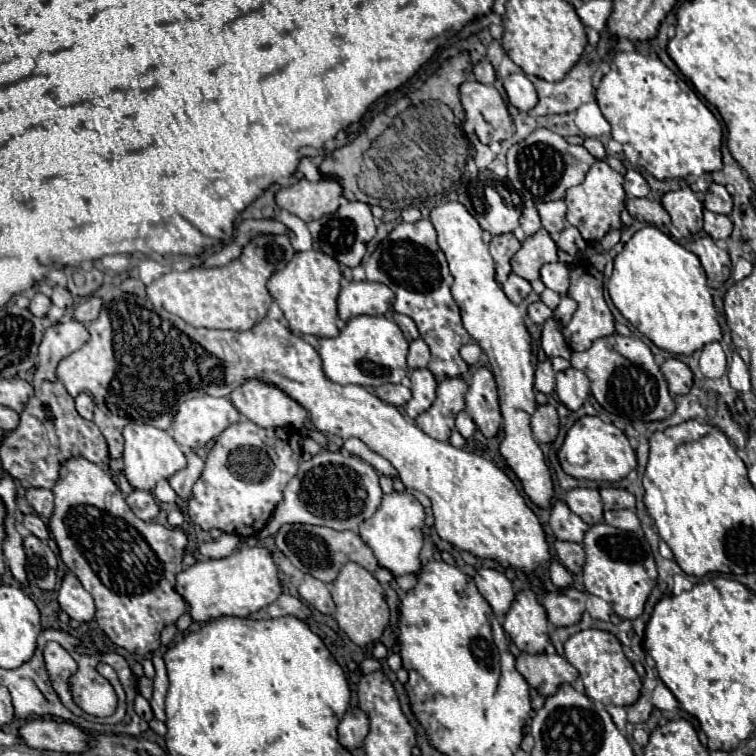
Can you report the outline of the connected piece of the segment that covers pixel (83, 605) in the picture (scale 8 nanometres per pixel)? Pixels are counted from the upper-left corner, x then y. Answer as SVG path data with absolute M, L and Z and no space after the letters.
M65 574L61 588L59 588L59 604L73 620L89 622L95 616L95 606L91 594L81 586L75 574Z

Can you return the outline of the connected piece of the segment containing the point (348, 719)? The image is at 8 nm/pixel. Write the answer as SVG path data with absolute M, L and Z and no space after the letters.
M351 708L339 722L339 744L345 750L361 748L369 734L369 718L359 708Z

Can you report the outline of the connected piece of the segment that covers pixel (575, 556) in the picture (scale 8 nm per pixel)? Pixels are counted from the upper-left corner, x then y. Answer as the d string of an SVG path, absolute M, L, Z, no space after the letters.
M555 542L555 552L557 552L557 560L575 576L581 574L583 570L583 562L585 562L585 552L581 548L581 544L573 544L573 542Z

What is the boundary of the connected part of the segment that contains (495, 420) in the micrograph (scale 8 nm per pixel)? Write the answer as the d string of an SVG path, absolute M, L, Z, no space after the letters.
M481 366L475 370L469 392L465 394L465 402L465 412L475 420L477 428L485 436L495 436L501 426L501 412L497 400L497 384L489 368Z

